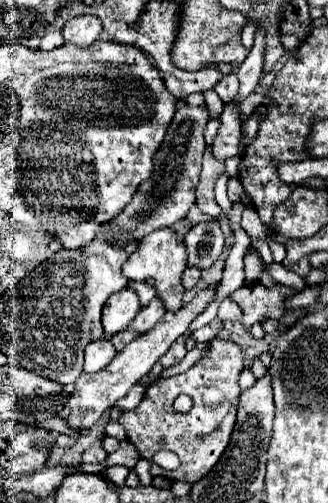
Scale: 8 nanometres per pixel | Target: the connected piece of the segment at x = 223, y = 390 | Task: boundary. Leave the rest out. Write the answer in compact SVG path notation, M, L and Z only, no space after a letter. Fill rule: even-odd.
M214 338L208 342L206 354L188 372L152 382L146 386L142 402L132 410L122 412L118 422L124 426L128 440L136 446L142 458L152 460L158 450L170 450L180 458L180 466L174 472L166 472L152 464L152 476L164 474L172 480L188 480L194 484L212 470L228 446L236 422L238 398L242 394L238 376L242 370L244 354L240 346L232 340ZM178 394L188 394L194 400L194 406L186 414L176 412L172 406Z

